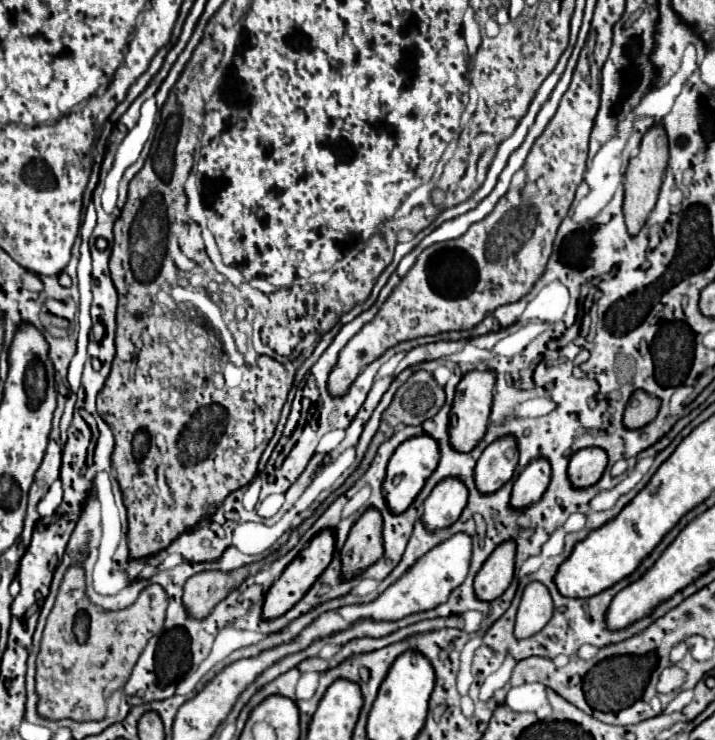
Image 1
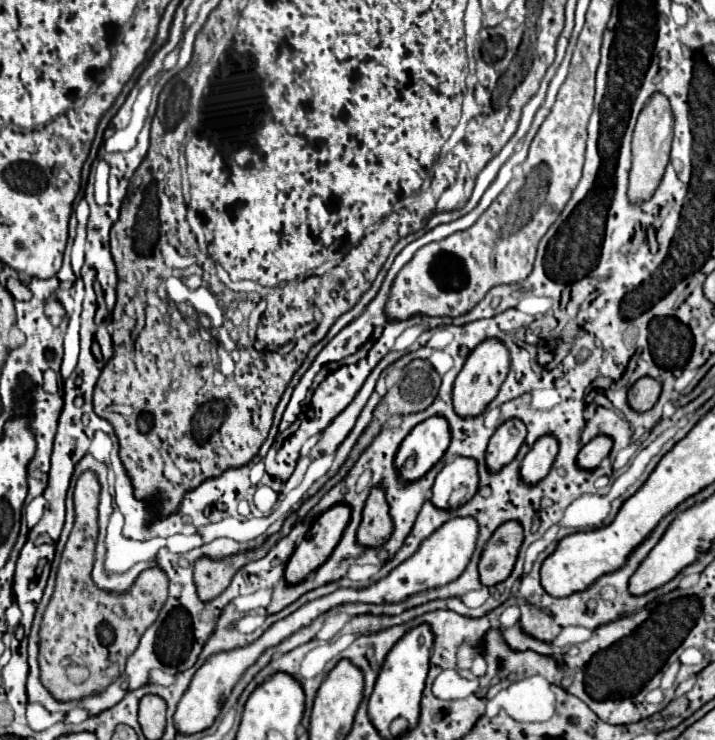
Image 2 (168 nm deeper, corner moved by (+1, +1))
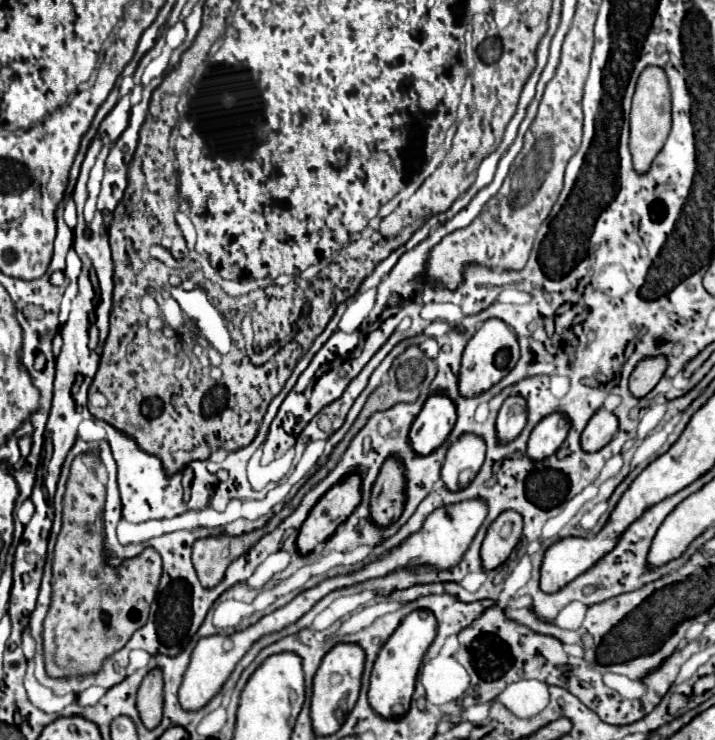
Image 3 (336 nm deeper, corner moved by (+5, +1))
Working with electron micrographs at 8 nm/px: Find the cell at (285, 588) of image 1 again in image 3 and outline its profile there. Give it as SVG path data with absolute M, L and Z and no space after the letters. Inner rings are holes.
M356 473L346 475L340 483L328 489L312 507L308 519L302 523L298 535L298 551L306 555L318 543L326 541L336 531L336 527L344 523L348 515L356 509L360 497L362 497L362 479Z

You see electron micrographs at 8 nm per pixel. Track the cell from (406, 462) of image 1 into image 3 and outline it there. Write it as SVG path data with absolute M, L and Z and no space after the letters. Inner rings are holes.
M432 393L410 429L410 443L418 455L428 455L444 443L456 423L456 405L444 393Z

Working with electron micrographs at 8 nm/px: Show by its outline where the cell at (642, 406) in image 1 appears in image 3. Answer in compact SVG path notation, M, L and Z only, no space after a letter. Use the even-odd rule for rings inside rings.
M656 355L652 359L642 359L630 375L630 391L634 397L644 397L654 389L654 385L662 379L668 361L664 355Z

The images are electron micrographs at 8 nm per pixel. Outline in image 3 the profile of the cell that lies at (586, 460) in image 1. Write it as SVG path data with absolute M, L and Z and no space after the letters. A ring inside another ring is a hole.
M598 409L582 431L582 449L584 451L600 451L604 445L612 441L618 431L618 419L612 411Z

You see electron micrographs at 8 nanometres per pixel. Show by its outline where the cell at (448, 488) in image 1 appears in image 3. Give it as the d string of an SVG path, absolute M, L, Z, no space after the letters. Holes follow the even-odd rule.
M464 433L450 445L446 453L446 461L442 465L442 481L450 491L460 489L458 477L464 469L470 469L474 475L480 471L486 455L486 443L480 435Z

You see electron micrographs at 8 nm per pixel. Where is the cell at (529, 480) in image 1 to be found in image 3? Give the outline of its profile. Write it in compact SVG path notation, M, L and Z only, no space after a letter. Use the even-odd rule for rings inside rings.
M562 413L546 415L530 433L528 439L528 455L532 459L544 459L558 451L558 447L564 443L566 435L570 431L570 421Z

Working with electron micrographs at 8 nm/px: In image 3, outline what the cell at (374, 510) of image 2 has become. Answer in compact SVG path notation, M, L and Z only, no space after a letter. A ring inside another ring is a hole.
M394 455L388 457L372 487L370 515L376 525L392 525L404 507L404 465Z

